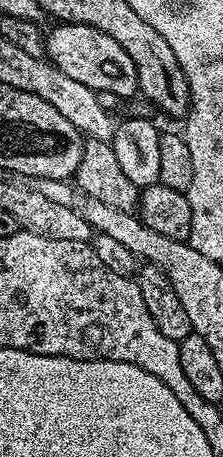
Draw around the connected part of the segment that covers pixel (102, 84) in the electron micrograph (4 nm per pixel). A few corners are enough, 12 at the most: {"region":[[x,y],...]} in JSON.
{"region":[[55,25],[47,59],[121,98],[140,83],[130,54],[102,30]]}

